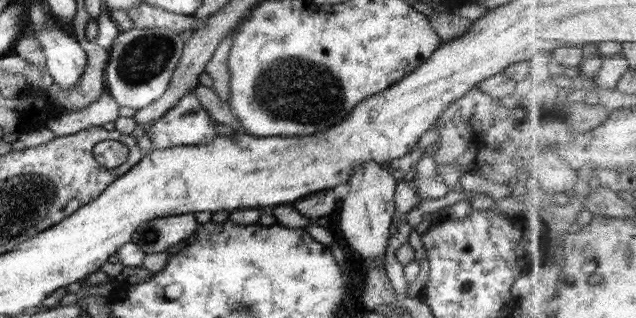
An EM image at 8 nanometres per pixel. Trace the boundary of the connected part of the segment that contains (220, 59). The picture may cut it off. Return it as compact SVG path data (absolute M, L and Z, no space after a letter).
M235 31L218 44L204 70L213 79L215 92L223 102L228 102L228 98L230 97L228 86L230 73L229 68L227 68L227 58L229 57L229 51L231 50L230 47L234 37Z

